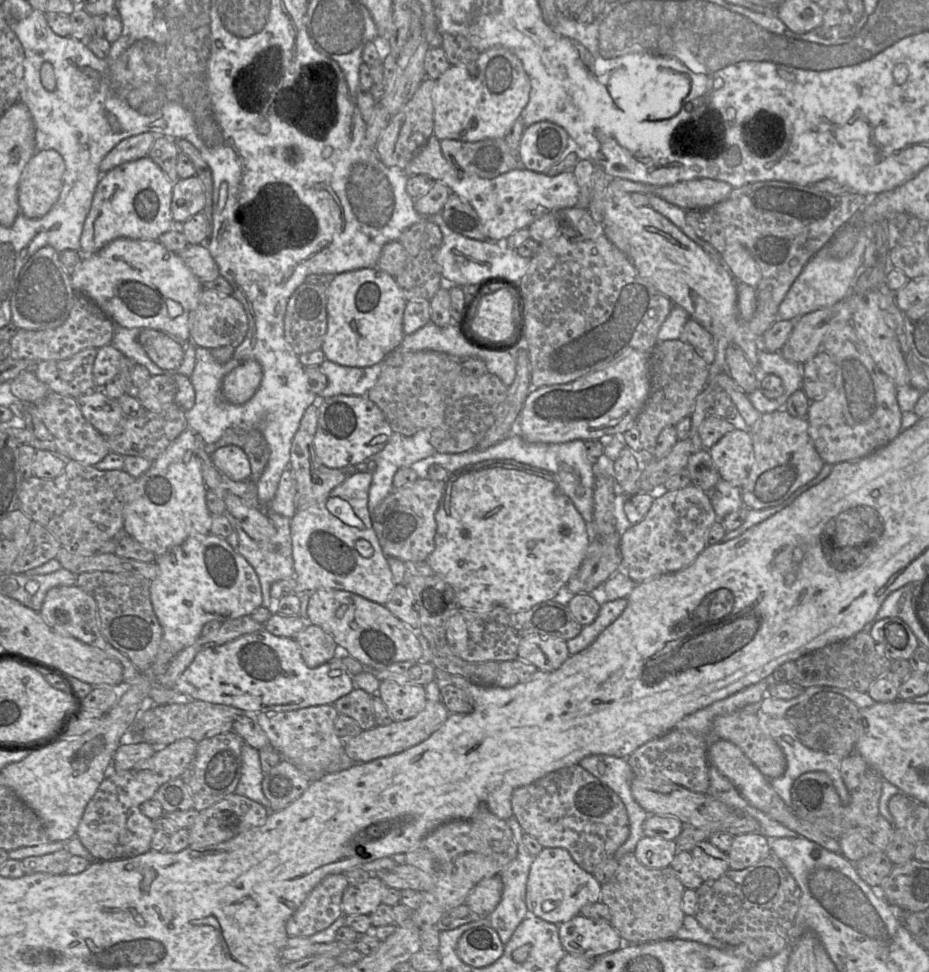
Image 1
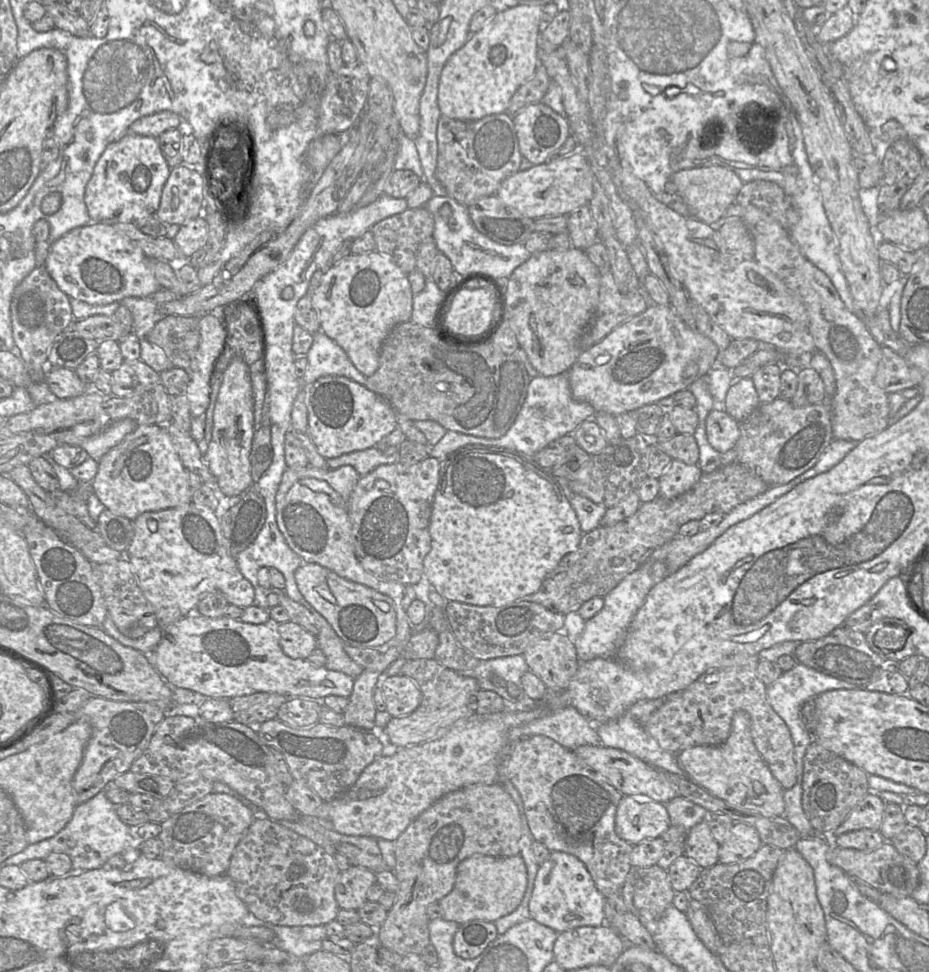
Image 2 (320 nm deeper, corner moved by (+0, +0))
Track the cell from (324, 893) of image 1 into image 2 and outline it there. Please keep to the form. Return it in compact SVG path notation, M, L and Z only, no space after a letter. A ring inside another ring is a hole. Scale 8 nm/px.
M256 817L235 848L227 874L234 882L237 896L250 913L265 924L277 926L318 926L336 919L339 907L335 885L340 875L334 855L310 839L286 828L268 817Z

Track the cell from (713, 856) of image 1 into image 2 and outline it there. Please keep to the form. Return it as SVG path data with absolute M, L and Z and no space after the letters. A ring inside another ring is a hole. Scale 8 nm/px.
M703 820L690 828L684 839L684 855L691 858L701 868L708 868L719 862L720 844Z

